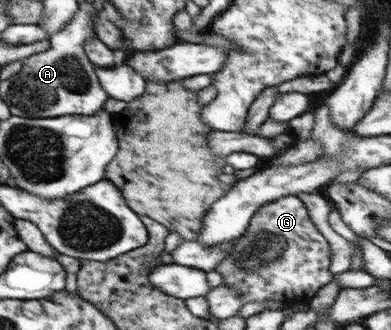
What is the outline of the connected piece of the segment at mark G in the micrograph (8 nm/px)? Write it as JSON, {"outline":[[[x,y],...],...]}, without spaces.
{"outline":[[[286,195],[277,201],[258,207],[250,218],[245,233],[237,238],[229,255],[224,257],[214,268],[222,274],[223,284],[240,291],[242,302],[265,302],[267,310],[283,310],[294,303],[308,303],[326,286],[334,275],[330,272],[331,250],[329,242],[312,222],[306,205],[296,195]]]}

